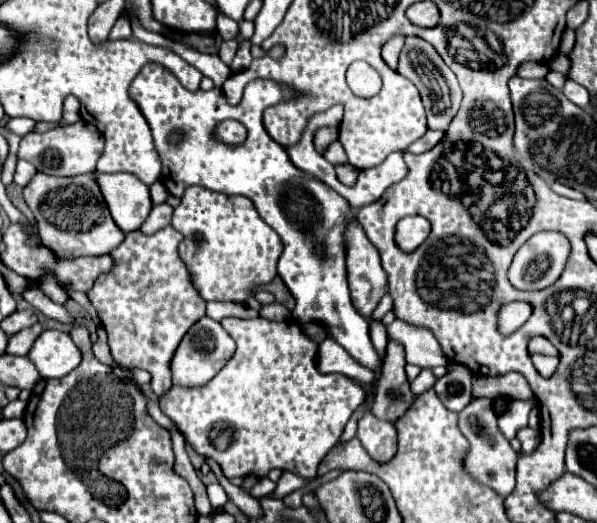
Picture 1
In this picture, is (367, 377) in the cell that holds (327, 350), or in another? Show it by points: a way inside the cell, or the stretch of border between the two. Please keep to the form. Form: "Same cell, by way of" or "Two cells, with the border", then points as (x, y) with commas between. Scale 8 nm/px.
Same cell, by way of (341, 357)

